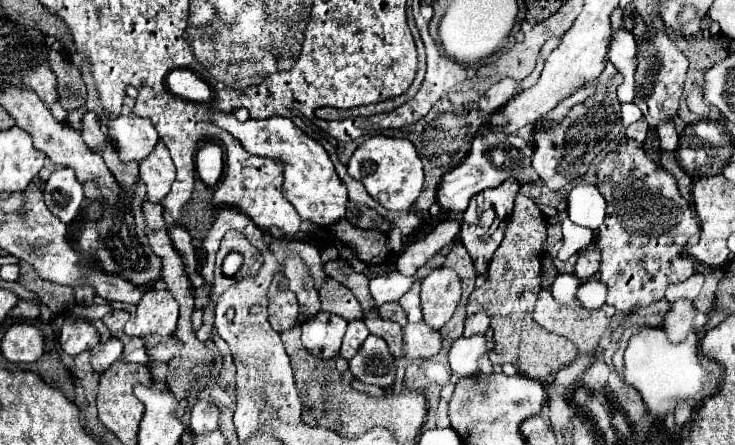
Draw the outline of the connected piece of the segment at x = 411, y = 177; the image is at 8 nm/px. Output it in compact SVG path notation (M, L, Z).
M373 135L365 139L347 163L347 173L355 181L363 183L369 195L391 211L409 209L421 195L423 187L423 165L415 151L415 145L407 139L393 139L385 135Z

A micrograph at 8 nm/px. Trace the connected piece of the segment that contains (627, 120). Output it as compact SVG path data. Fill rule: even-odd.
M629 103L629 105L623 105L621 107L621 111L623 111L623 127L629 127L631 123L635 123L635 121L639 121L641 117L643 117L643 113L633 105L633 103Z

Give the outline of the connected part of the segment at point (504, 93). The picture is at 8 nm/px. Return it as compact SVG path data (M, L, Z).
M503 79L499 83L495 83L491 89L487 89L487 93L479 99L479 109L487 115L499 111L501 107L507 105L507 101L517 93L517 81L513 79Z

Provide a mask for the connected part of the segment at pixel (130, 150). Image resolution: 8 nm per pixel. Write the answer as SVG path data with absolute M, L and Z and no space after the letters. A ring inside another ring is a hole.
M135 113L121 115L109 125L109 141L115 145L117 155L123 163L141 163L157 145L159 135L149 119L137 117Z

